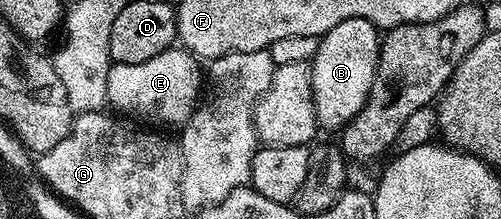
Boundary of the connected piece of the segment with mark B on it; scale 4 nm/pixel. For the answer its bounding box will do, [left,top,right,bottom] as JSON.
[310,18,381,129]

